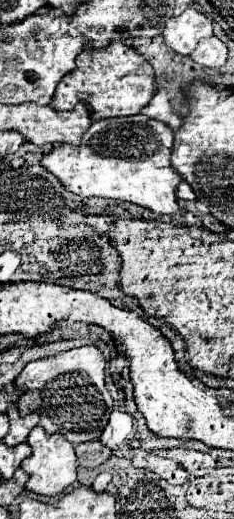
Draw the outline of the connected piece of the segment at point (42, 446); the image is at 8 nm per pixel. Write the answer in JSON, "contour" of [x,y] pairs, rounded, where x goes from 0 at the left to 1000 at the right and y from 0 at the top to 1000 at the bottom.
{"contour":[[[158,819],[132,827],[115,854],[141,861],[141,873],[90,892],[90,900],[124,915],[124,927],[107,934],[124,946],[150,946],[175,954],[244,954],[321,927],[321,904],[329,904],[321,869],[312,869],[312,857],[269,838],[201,838],[192,827]]]}

